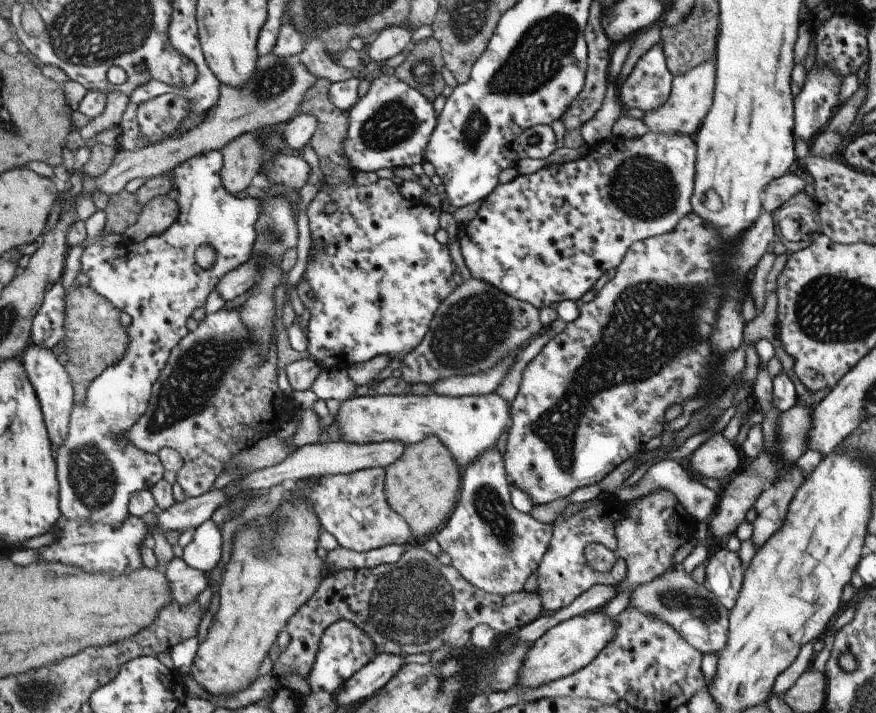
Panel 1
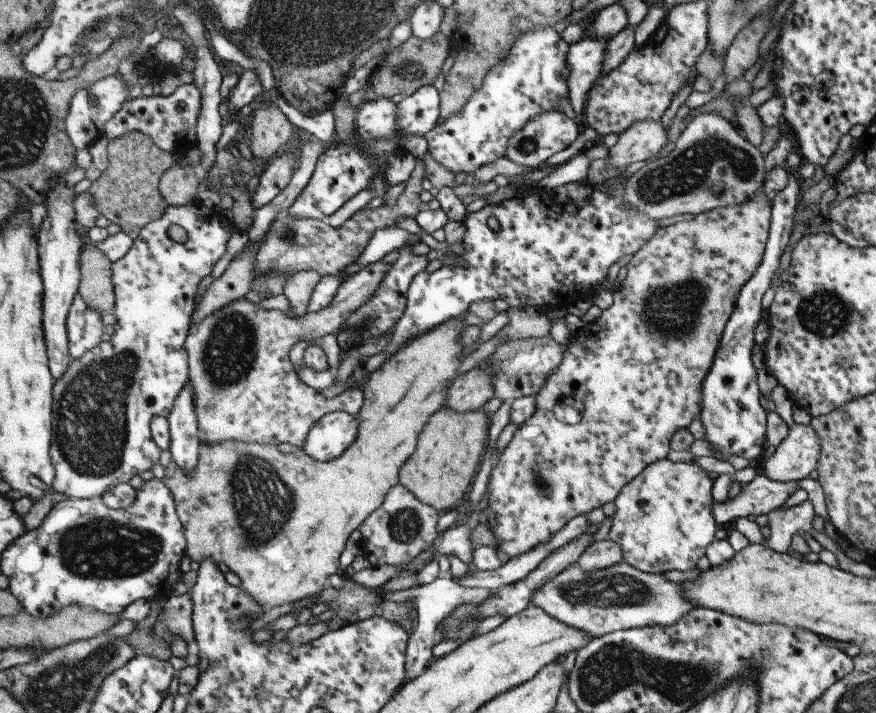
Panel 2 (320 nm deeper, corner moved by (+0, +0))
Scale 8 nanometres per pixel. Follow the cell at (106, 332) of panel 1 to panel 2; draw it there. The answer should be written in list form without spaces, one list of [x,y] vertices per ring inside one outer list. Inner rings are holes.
[[[91,242],[84,244],[81,255],[80,296],[89,308],[104,312],[113,306],[113,292],[109,282],[109,258]]]

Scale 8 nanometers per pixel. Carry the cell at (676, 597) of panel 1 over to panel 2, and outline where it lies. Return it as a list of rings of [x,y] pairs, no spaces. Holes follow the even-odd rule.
[[[625,561],[589,574],[569,565],[534,590],[530,602],[551,618],[591,637],[649,625],[669,626],[695,607],[684,596],[680,583],[669,582],[662,574],[641,572]]]

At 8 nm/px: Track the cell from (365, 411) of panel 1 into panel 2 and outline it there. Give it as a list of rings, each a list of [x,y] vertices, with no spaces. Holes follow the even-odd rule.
[[[343,411],[327,413],[309,429],[301,450],[322,463],[333,460],[355,440],[357,427],[356,414]]]

